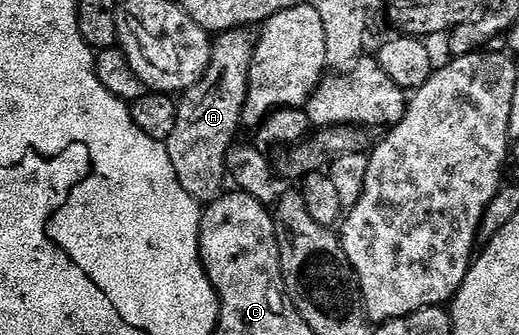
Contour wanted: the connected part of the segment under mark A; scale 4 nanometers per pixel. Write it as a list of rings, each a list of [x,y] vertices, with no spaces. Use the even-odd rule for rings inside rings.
[[[243,29],[228,30],[225,34],[219,35],[213,41],[210,64],[206,68],[202,80],[198,80],[198,84],[183,91],[178,98],[174,132],[170,132],[166,143],[170,152],[170,164],[174,164],[178,184],[182,184],[182,188],[186,188],[186,192],[190,192],[192,199],[201,204],[207,204],[215,198],[219,198],[225,189],[226,156],[230,147],[234,145],[235,138],[232,137],[238,132],[241,133],[242,130],[240,121],[248,99],[248,73],[254,49],[253,39],[251,37],[248,39],[248,34],[249,31]]]

